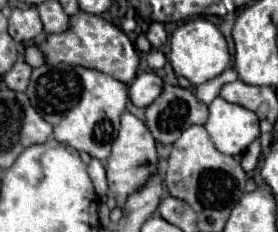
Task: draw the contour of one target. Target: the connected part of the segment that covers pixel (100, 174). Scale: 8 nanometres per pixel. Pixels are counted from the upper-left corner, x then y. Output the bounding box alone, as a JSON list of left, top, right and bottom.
[88,159,108,201]

